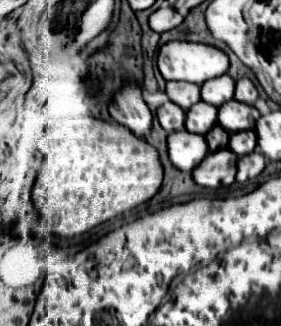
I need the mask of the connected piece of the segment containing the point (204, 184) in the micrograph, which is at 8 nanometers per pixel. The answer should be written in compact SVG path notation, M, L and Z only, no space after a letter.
M227 148L223 152L211 152L205 160L193 170L193 180L201 188L221 188L229 186L235 180L237 172L237 156Z

